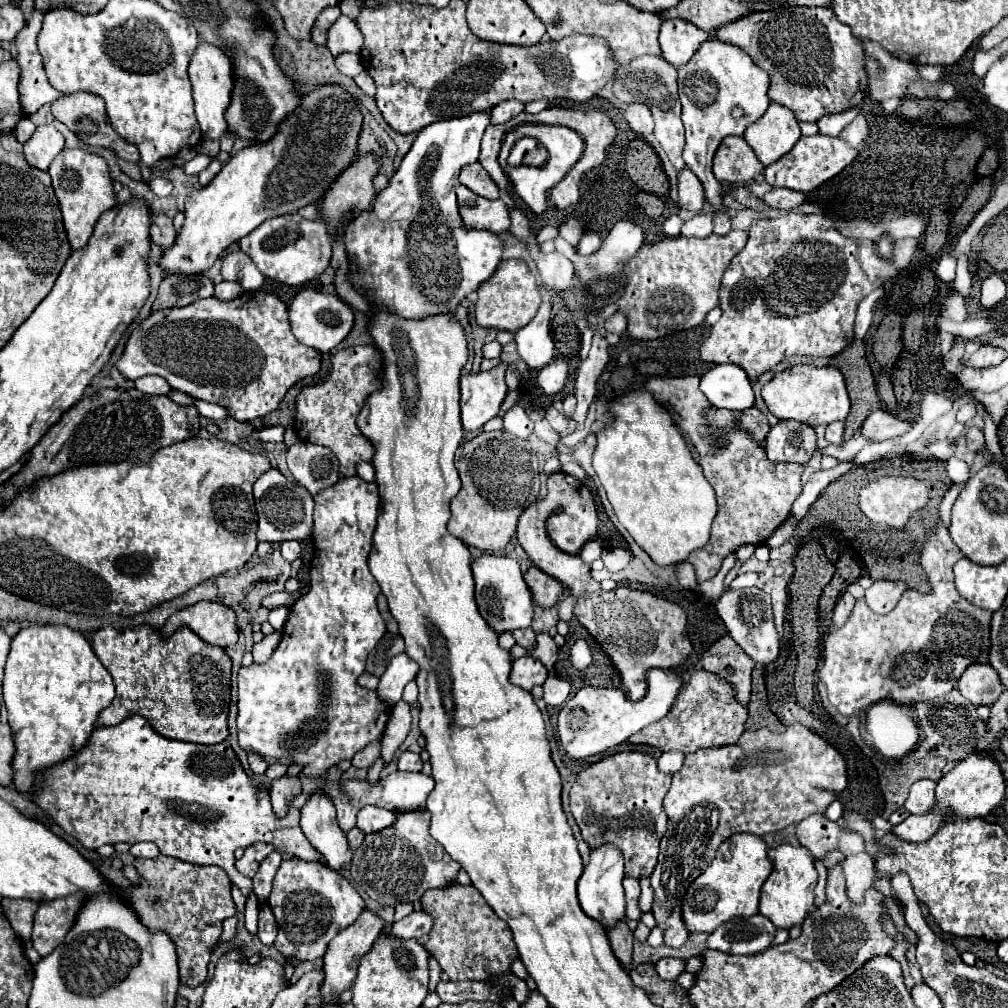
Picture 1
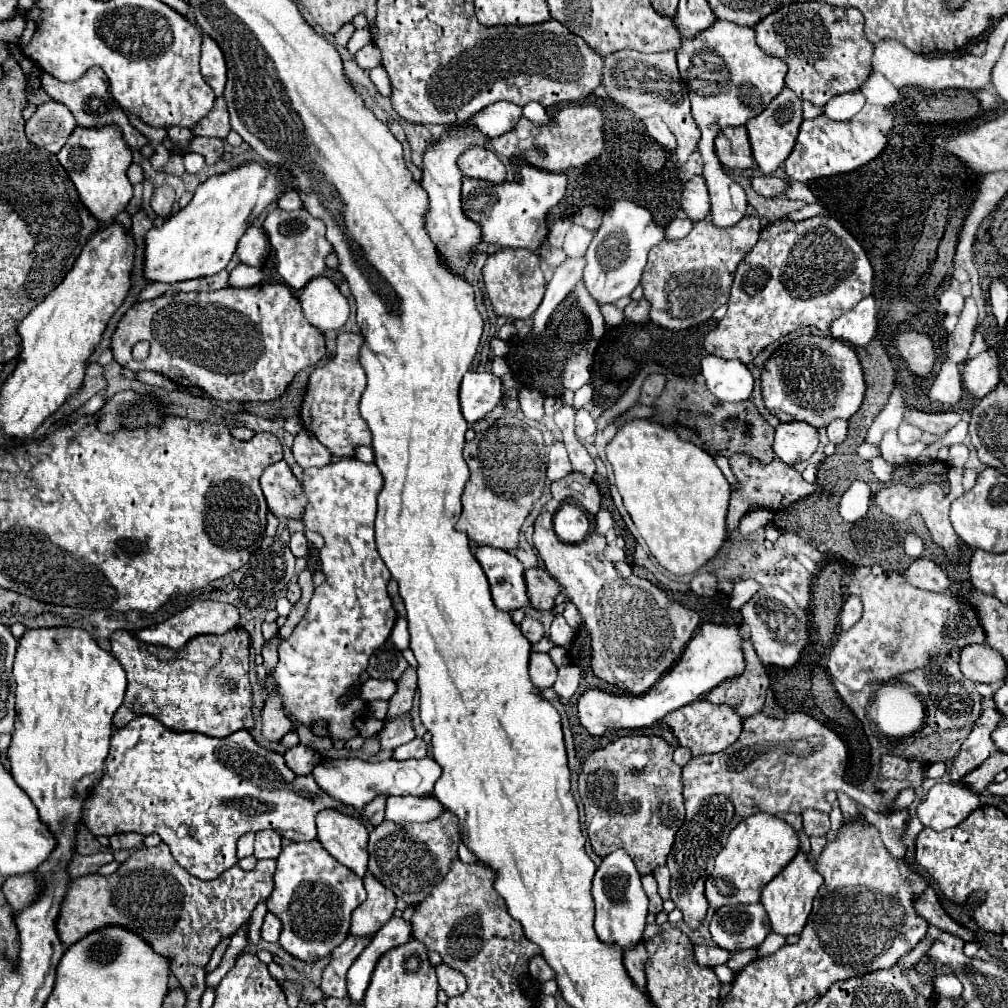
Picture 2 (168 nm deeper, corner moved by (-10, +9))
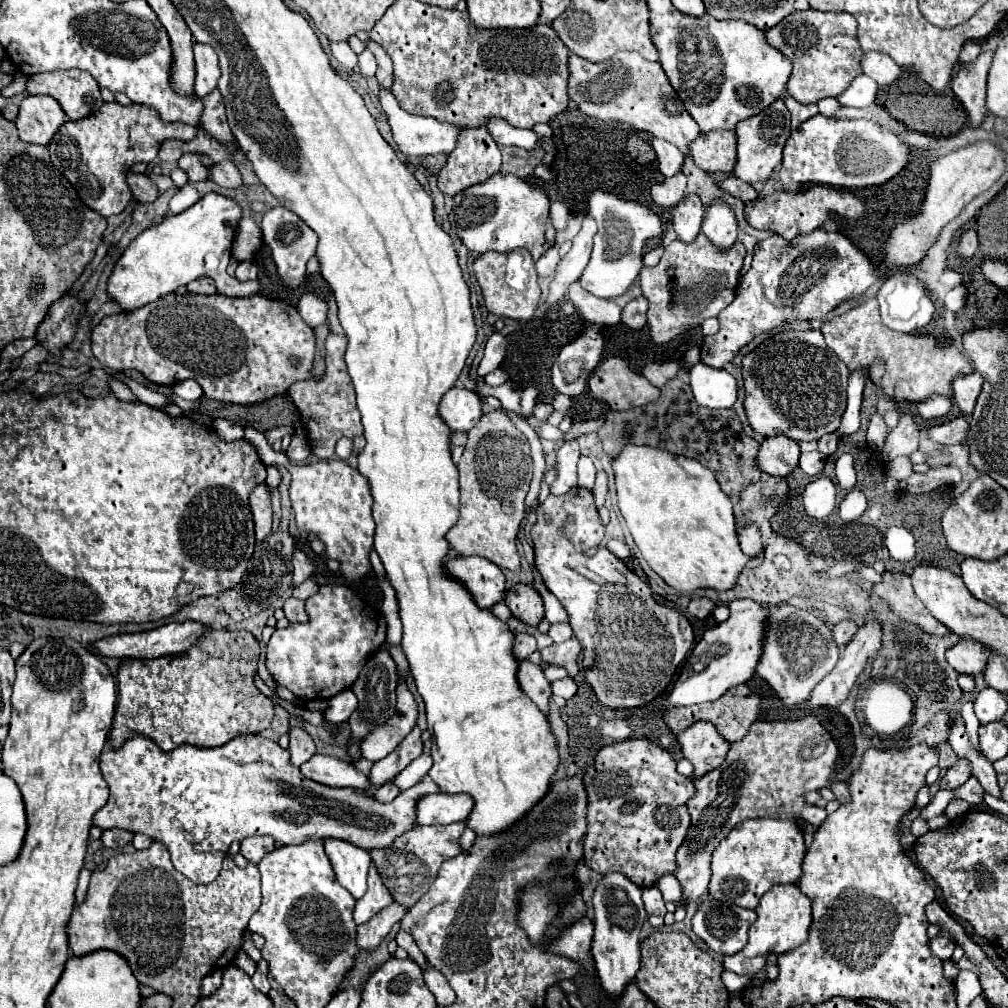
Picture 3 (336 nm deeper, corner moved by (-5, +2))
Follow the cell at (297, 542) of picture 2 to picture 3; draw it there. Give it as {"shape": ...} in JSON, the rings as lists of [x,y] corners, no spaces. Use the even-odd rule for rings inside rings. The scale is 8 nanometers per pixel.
{"shape":[[[295,550],[291,562],[293,562],[293,582],[295,582],[295,586],[301,584],[303,580],[307,580],[307,578],[313,576],[315,564],[313,564],[313,560],[311,560],[305,552]]]}

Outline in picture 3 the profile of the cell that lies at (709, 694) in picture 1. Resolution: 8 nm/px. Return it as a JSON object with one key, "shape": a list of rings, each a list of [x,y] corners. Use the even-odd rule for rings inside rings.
{"shape":[[[695,722],[683,730],[677,740],[683,748],[683,756],[695,766],[693,778],[701,778],[709,770],[721,766],[729,750],[729,742],[725,742],[725,738],[709,722]]]}

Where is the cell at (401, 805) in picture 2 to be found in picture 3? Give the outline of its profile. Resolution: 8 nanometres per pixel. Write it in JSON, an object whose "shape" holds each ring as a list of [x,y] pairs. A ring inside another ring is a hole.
{"shape":[[[429,794],[417,802],[417,824],[465,822],[471,808],[473,798],[469,798],[469,794]]]}

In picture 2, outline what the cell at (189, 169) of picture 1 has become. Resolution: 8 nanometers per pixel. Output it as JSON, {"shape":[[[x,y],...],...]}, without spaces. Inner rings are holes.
{"shape":[[[186,153],[184,155],[184,165],[188,173],[198,173],[204,167],[204,157],[198,153]]]}

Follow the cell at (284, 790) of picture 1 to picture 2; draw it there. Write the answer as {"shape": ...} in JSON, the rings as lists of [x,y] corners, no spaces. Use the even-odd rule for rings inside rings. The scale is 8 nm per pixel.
{"shape":[[[296,745],[294,749],[286,751],[284,759],[286,759],[286,765],[296,775],[310,775],[312,769],[320,763],[322,757],[318,753],[314,753],[314,751],[310,751],[310,749],[306,749],[304,745]]]}

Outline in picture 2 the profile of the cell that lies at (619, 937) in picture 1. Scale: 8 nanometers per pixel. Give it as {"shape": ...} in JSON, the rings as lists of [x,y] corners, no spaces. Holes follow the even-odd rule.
{"shape":[[[638,941],[634,947],[630,947],[630,951],[624,951],[624,967],[640,989],[646,989],[646,977],[644,977],[646,959],[648,959],[648,955],[646,955],[644,941]]]}

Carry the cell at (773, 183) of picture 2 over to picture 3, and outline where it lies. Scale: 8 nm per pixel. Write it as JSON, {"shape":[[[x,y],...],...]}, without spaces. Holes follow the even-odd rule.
{"shape":[[[727,176],[727,178],[719,180],[717,186],[719,186],[723,192],[727,192],[727,194],[731,194],[731,196],[743,200],[743,202],[751,202],[751,200],[757,198],[755,188],[753,188],[751,184],[747,184],[747,182],[743,182],[743,180],[735,178],[735,176]]]}

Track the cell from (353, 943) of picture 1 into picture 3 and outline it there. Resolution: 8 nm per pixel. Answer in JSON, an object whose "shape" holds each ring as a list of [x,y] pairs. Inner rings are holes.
{"shape":[[[371,866],[369,868],[369,888],[367,888],[367,894],[357,900],[357,906],[355,906],[355,922],[357,924],[365,924],[369,918],[373,918],[377,912],[381,912],[385,906],[389,906],[393,902],[389,890],[385,888],[385,884],[381,882],[377,870]]]}

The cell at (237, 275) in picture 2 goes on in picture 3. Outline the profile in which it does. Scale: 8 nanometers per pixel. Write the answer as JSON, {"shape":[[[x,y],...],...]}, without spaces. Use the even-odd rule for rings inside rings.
{"shape":[[[239,262],[239,268],[235,272],[239,280],[255,280],[257,278],[257,266],[253,262]]]}

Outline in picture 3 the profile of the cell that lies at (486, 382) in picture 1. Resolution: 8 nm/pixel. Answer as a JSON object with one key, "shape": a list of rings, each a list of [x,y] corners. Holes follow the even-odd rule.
{"shape":[[[451,388],[439,404],[439,418],[451,432],[467,432],[481,418],[481,398],[473,390]]]}

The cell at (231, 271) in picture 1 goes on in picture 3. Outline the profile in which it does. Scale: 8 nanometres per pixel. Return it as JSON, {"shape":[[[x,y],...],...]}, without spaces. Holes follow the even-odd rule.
{"shape":[[[241,218],[237,234],[235,234],[235,242],[233,242],[233,254],[241,260],[251,260],[253,254],[259,250],[263,242],[263,234],[261,228],[255,224],[253,218]]]}

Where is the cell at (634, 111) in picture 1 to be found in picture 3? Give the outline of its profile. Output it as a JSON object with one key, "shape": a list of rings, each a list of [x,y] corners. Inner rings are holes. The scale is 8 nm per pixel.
{"shape":[[[655,138],[653,140],[653,148],[657,152],[659,170],[661,170],[663,176],[673,176],[673,174],[679,174],[681,172],[683,162],[685,162],[685,156],[681,154],[681,150],[677,150],[677,146],[673,146],[671,142],[665,142],[665,140]]]}

